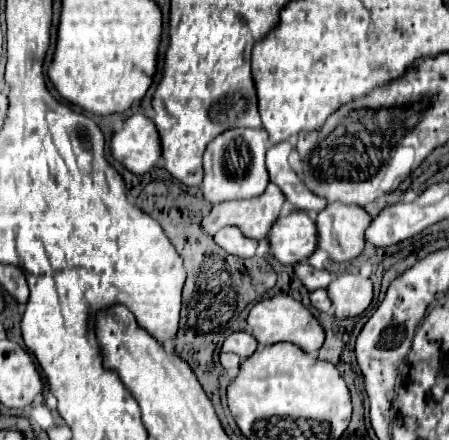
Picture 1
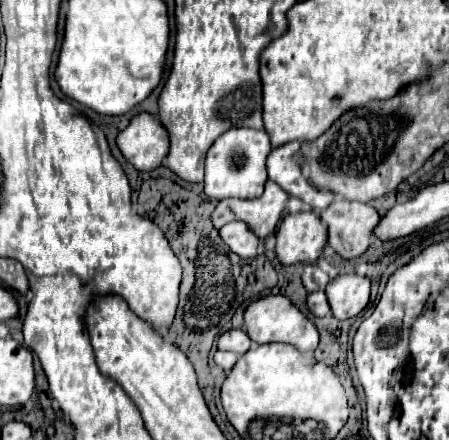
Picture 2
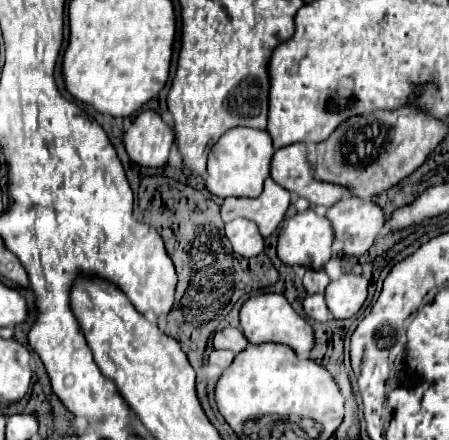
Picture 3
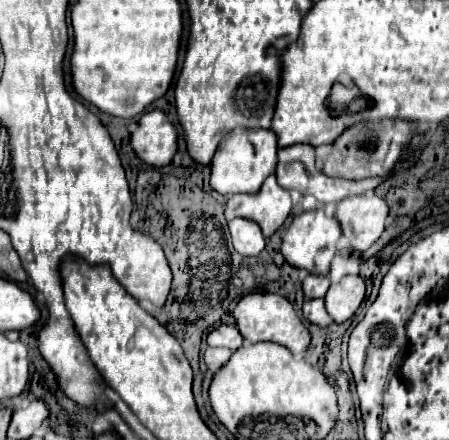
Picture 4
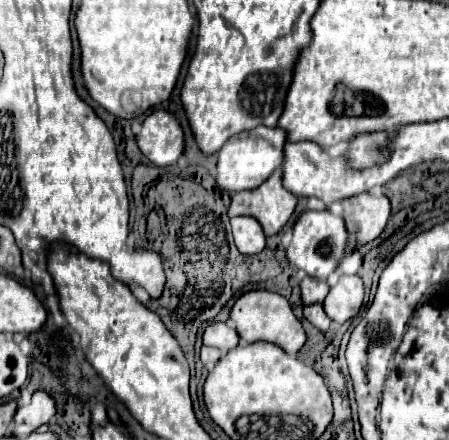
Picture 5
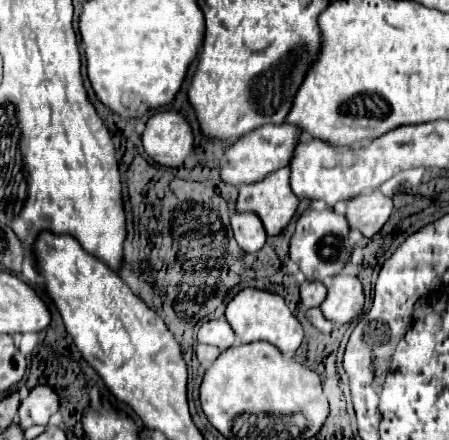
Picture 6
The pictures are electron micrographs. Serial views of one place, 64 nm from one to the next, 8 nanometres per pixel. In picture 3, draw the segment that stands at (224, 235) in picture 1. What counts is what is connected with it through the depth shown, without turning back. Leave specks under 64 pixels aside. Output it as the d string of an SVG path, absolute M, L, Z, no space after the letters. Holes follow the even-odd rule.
M236 218L226 224L226 238L232 244L232 250L244 258L258 256L264 250L264 238L258 232L256 224L244 218Z

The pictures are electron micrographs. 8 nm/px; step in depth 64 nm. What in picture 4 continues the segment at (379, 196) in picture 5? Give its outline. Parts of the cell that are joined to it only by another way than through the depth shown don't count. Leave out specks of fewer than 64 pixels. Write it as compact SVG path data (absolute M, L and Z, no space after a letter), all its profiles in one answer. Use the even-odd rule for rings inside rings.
M376 194L350 196L338 204L336 218L340 220L342 234L350 238L352 248L362 252L370 248L384 232L388 204Z

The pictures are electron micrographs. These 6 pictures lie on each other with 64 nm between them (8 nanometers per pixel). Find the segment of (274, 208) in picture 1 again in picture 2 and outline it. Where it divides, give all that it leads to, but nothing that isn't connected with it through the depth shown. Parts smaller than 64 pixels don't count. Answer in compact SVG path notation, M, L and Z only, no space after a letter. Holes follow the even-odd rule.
M268 180L266 190L260 198L220 200L212 214L212 222L216 228L222 228L232 220L244 220L248 222L252 232L256 232L260 238L266 238L278 226L286 200L288 200L288 194L276 182Z

